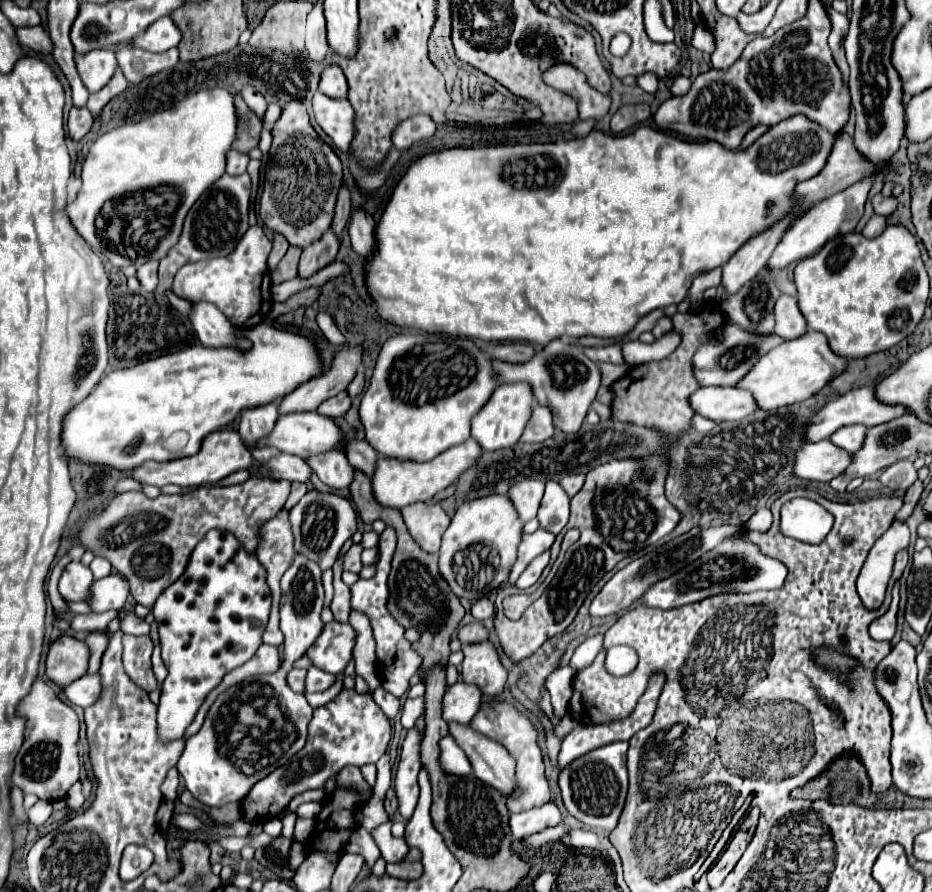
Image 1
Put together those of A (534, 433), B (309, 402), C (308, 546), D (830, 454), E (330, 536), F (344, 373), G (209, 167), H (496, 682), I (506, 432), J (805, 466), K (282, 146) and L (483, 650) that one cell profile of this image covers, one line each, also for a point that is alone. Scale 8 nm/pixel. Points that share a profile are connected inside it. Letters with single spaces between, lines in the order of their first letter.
A
B F
C E
D J
G
H L
I
K

